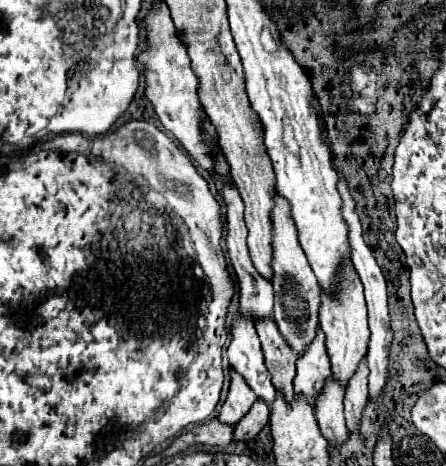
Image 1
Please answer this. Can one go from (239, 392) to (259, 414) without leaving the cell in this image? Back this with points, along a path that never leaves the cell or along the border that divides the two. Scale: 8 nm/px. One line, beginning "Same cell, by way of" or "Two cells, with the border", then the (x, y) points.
Two cells, with the border (235, 425), (249, 412), (258, 399)

